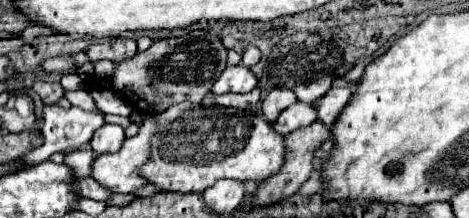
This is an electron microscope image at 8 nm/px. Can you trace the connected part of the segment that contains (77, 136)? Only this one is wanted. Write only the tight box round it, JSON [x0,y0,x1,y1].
[21,103,103,165]

